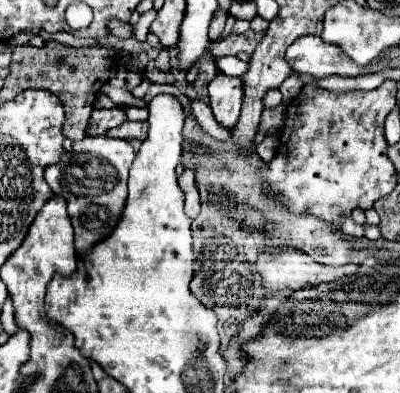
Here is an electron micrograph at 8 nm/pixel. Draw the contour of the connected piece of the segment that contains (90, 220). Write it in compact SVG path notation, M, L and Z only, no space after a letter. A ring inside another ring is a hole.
M84 137L72 145L72 151L66 151L56 165L46 167L44 177L50 189L68 201L68 213L74 225L74 243L76 253L84 255L114 231L126 203L126 181L128 169L136 153L130 141L110 139L110 137Z

